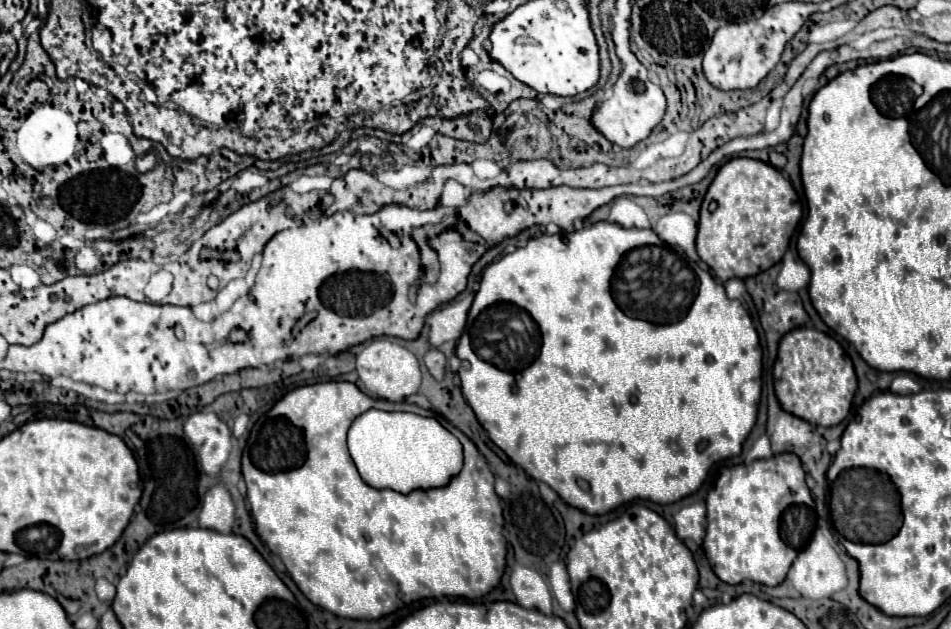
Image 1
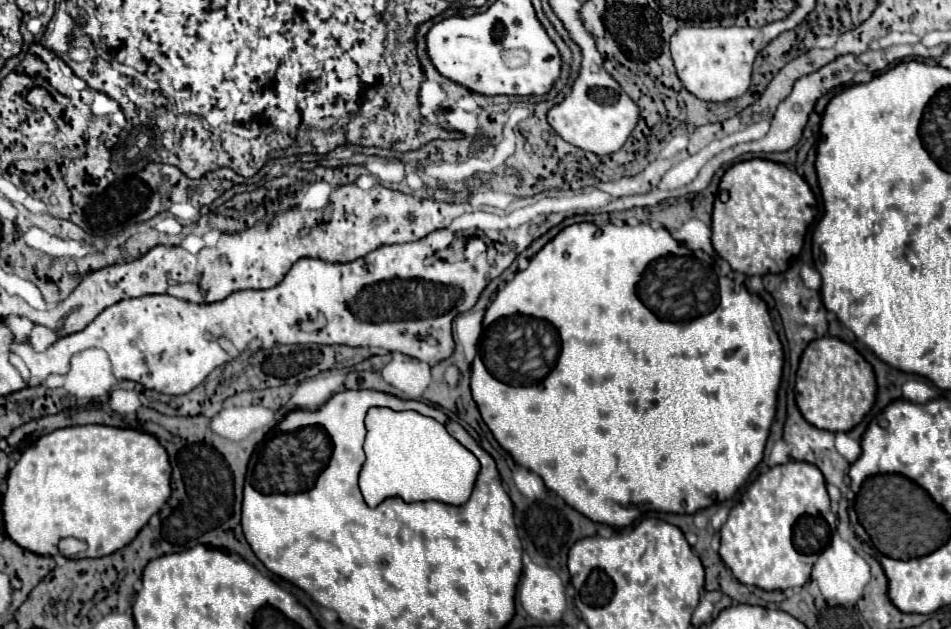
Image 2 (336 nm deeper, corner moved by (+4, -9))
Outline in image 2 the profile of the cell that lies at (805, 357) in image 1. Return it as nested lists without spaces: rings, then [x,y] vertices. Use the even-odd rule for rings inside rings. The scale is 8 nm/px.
[[[821,337],[803,351],[795,379],[795,401],[811,425],[833,433],[851,431],[869,413],[875,393],[877,383],[871,365],[841,339]]]

